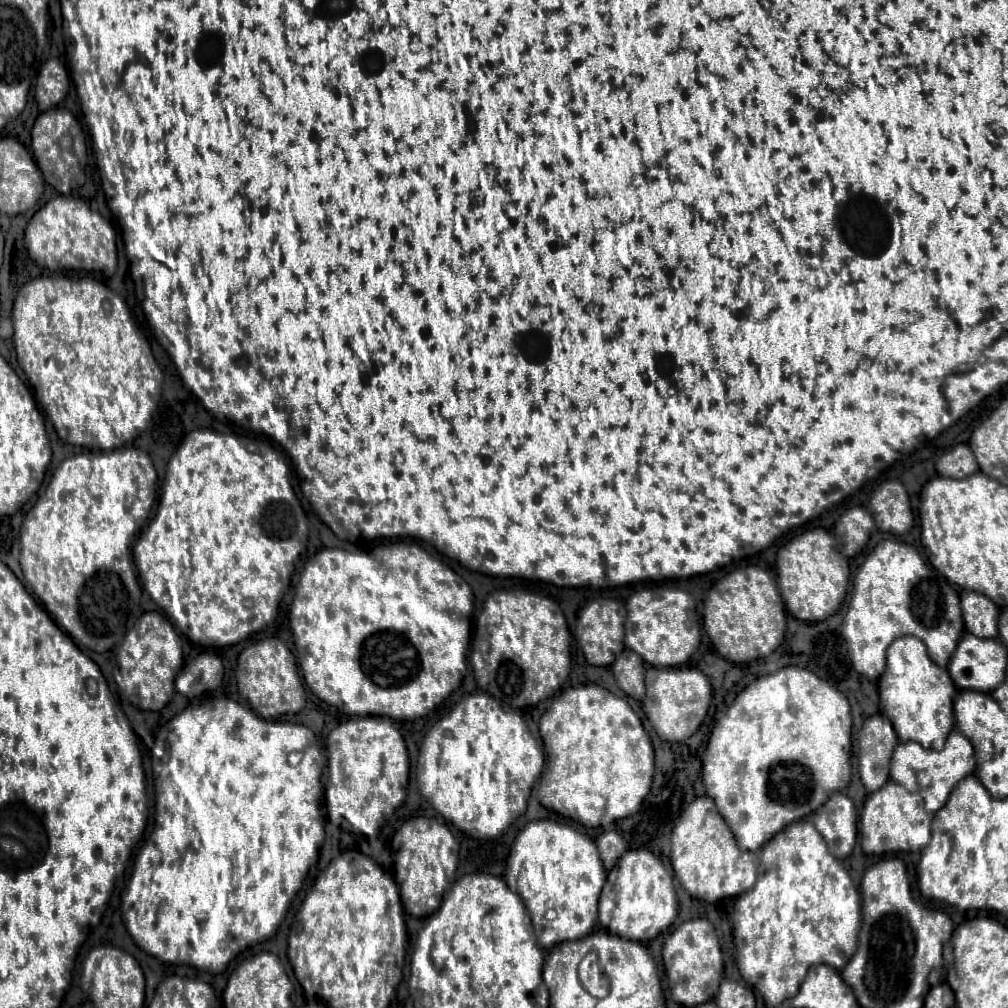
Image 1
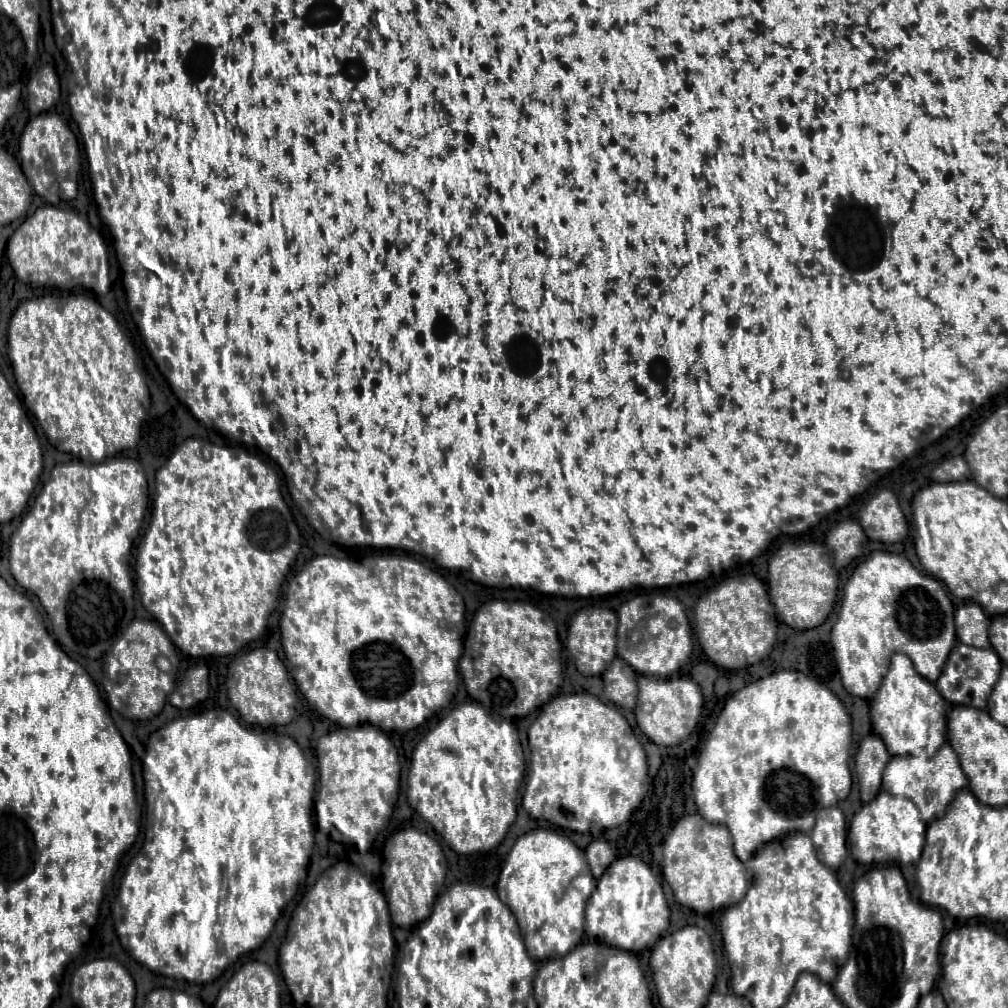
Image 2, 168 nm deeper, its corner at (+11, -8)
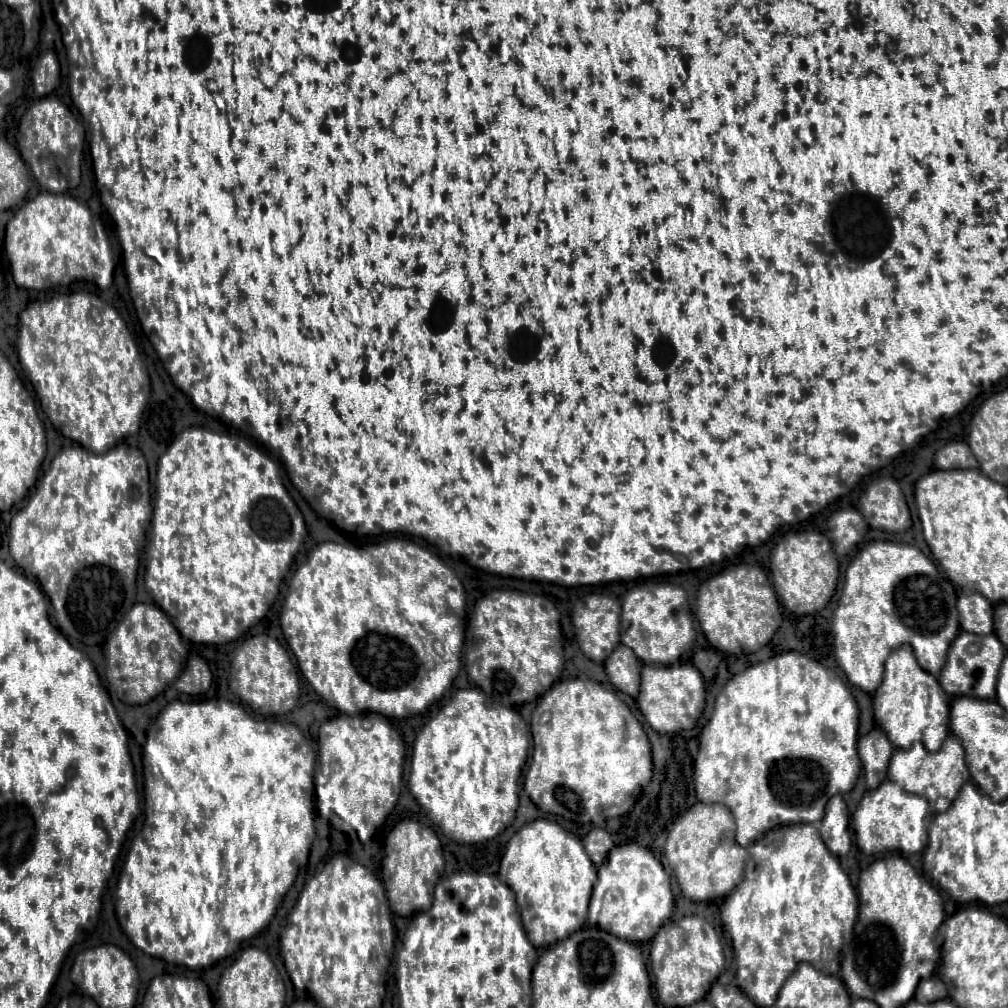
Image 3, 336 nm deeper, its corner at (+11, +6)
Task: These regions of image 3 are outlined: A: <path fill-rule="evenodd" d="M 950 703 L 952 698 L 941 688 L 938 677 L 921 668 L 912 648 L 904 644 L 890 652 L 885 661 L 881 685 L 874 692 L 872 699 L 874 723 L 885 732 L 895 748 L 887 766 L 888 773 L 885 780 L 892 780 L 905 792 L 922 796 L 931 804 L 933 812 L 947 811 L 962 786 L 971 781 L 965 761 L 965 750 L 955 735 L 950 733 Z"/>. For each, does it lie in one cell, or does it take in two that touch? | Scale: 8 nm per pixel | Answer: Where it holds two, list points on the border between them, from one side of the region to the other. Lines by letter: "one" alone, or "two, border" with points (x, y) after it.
A: two, border (951, 734), (935, 751), (927, 749), (920, 741), (913, 743), (907, 748), (895, 749)

